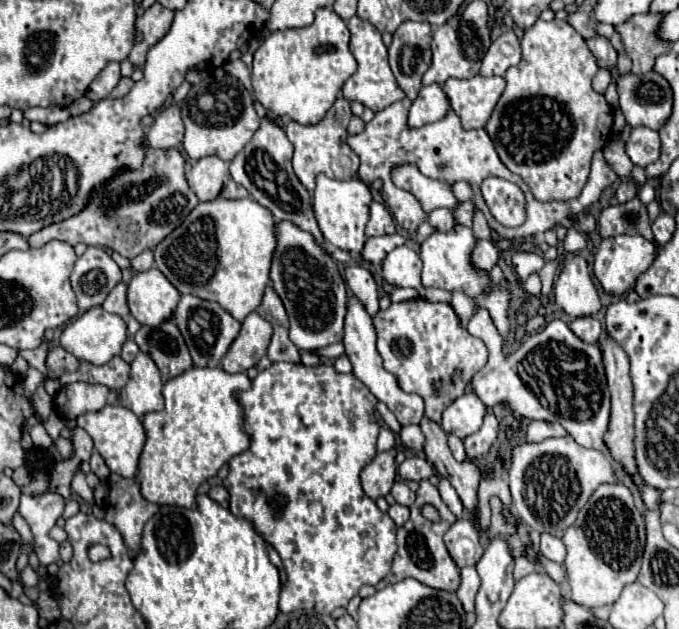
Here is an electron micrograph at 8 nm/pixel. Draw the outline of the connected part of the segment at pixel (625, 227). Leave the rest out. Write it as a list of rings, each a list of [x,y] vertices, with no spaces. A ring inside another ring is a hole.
[[[638,194],[624,204],[614,204],[604,208],[598,218],[598,232],[602,238],[618,236],[618,234],[640,234],[646,236],[648,240],[654,238],[648,210],[640,202]]]

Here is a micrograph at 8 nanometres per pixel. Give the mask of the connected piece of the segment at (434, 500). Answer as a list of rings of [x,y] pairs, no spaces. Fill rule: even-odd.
[[[422,480],[420,482],[420,488],[416,492],[416,500],[414,504],[410,506],[410,520],[398,528],[398,552],[394,556],[394,562],[392,562],[392,570],[390,570],[390,576],[392,580],[404,580],[404,578],[416,578],[420,580],[422,584],[430,586],[430,588],[436,588],[436,590],[446,590],[446,592],[456,592],[460,588],[460,568],[454,564],[442,536],[446,532],[446,528],[450,528],[450,524],[454,524],[456,518],[454,514],[446,508],[446,504],[442,502],[440,494],[438,494],[438,488],[432,486],[428,480]],[[422,504],[434,504],[442,516],[440,524],[434,524],[434,522],[428,522],[422,514],[420,514],[420,508]]]

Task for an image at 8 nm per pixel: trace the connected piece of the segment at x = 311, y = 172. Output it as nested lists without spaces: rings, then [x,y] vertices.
[[[338,96],[338,100],[334,102],[334,106],[328,110],[328,114],[324,116],[324,120],[320,120],[318,124],[298,124],[294,120],[290,120],[284,128],[288,140],[294,144],[294,156],[292,156],[292,166],[294,166],[294,174],[298,176],[298,180],[302,182],[302,186],[312,192],[314,190],[314,182],[316,176],[320,172],[324,172],[330,178],[336,180],[350,180],[352,176],[356,176],[360,160],[358,156],[350,150],[350,146],[346,144],[346,128],[348,122],[352,118],[352,110],[350,110],[350,102],[342,96]]]

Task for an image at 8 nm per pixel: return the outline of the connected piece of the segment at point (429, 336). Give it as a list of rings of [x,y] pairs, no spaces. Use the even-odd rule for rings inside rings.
[[[424,298],[390,304],[390,308],[380,310],[374,318],[374,328],[378,334],[378,352],[384,360],[384,368],[398,378],[404,392],[416,392],[424,398],[428,420],[440,424],[442,412],[458,396],[466,392],[472,376],[486,364],[488,350],[480,338],[474,338],[462,324],[450,304],[430,302]],[[434,380],[444,380],[444,396],[432,392]]]

